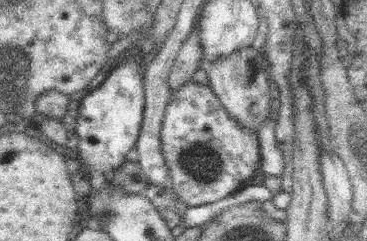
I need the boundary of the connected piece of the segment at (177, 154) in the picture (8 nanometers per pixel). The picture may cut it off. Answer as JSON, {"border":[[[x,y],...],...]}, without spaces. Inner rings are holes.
{"border":[[[190,79],[187,83],[185,83],[185,85],[182,85],[179,89],[177,89],[177,92],[171,94],[164,113],[160,137],[162,151],[165,153],[164,160],[169,168],[170,178],[172,179],[172,188],[176,191],[178,197],[183,202],[187,203],[189,207],[197,207],[199,205],[213,203],[214,201],[219,201],[220,199],[233,195],[233,193],[239,191],[247,184],[252,183],[254,175],[261,170],[259,153],[260,144],[257,138],[257,131],[244,129],[244,127],[238,125],[238,123],[227,113],[227,110],[221,105],[219,98],[215,96],[213,89],[210,88],[210,84],[198,84]]]}

